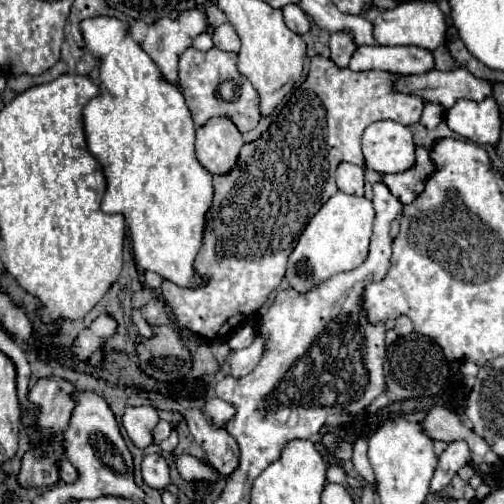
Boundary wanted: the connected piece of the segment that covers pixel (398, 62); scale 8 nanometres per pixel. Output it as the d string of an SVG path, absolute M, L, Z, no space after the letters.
M362 45L354 51L350 65L352 71L390 71L420 75L434 69L434 55L422 47L368 47Z

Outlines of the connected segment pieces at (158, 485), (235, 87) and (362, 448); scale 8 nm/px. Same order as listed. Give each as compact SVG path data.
M146 455L142 461L142 479L152 489L166 489L166 485L170 483L170 469L166 459L160 455Z
M190 47L180 57L178 79L180 79L180 87L182 87L182 95L186 99L186 105L188 105L190 113L192 113L192 119L194 119L194 123L198 127L206 125L206 121L210 117L230 117L230 121L234 121L238 131L246 133L244 141L252 143L252 141L260 139L260 135L269 128L289 97L284 98L281 105L276 108L272 115L260 120L258 93L250 85L250 81L244 75L238 73L236 63L238 63L238 55L236 53L226 53L226 51L220 51L218 47L212 47L210 51L202 53L202 51Z
M360 437L354 445L354 457L352 457L352 463L354 463L354 469L360 473L360 477L372 487L372 491L376 491L376 479L374 479L374 473L372 473L372 467L368 463L368 457L366 457L366 439Z

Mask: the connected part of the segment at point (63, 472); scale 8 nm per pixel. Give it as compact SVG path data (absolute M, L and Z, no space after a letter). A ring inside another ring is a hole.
M60 459L60 461L58 461L58 471L60 471L60 479L62 479L64 483L72 483L72 481L76 481L76 477L78 477L76 469L70 465L68 459Z

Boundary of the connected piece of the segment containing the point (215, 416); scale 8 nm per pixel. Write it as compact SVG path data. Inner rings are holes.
M214 397L214 399L210 399L210 401L206 403L204 413L212 419L212 423L214 423L214 425L224 427L224 425L226 425L226 421L234 417L234 407L232 407L230 403L226 403L226 401L222 401L222 399Z

